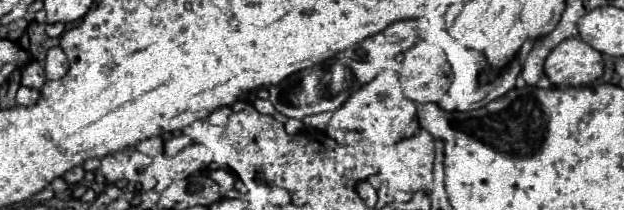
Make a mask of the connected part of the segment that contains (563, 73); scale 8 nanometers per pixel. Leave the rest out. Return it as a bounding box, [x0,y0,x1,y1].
[545,38,603,85]

